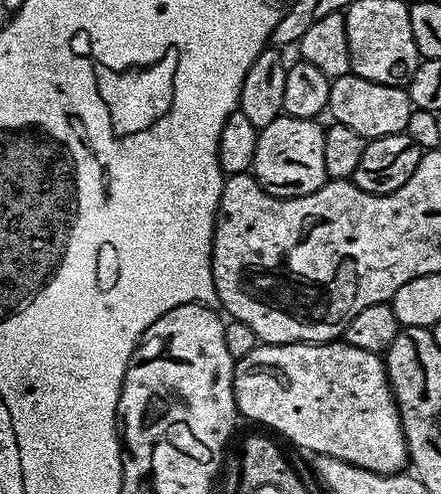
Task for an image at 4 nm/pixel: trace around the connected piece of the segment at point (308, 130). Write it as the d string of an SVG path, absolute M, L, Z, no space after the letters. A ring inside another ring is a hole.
M281 115L257 132L251 174L271 197L301 197L318 191L329 180L326 171L325 126L316 119Z

